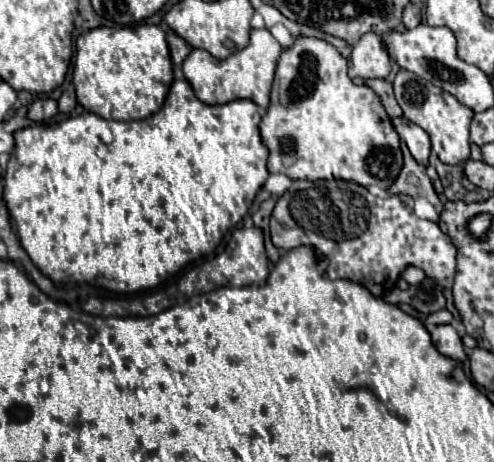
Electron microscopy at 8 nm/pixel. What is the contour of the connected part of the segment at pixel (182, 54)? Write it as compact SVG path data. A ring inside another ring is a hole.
M166 31L166 39L168 39L168 47L170 47L170 57L172 57L172 65L174 69L180 69L182 61L186 59L186 55L192 51L192 47L178 35L174 35L174 31Z

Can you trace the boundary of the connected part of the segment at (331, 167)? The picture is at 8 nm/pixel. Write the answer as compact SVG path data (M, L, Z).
M298 35L294 43L280 53L276 79L270 95L270 107L260 121L260 135L270 151L268 171L284 173L290 179L346 179L364 187L378 185L388 189L402 169L402 151L398 133L392 127L378 95L368 85L356 85L346 75L348 61L324 39Z

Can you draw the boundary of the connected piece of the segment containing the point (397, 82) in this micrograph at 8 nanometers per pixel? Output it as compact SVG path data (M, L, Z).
M400 69L394 77L394 95L396 95L398 105L404 111L404 117L408 121L420 125L430 135L432 151L438 155L438 159L442 163L458 165L470 157L468 129L470 129L474 111L460 105L450 93L442 91L440 87L434 87L430 81L424 81L406 69Z

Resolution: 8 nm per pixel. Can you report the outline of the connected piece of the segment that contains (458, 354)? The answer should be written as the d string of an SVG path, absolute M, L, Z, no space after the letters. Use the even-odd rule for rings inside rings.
M436 325L432 329L432 343L446 357L452 357L456 361L464 361L466 359L466 353L464 353L464 345L460 341L460 335L456 333L456 329L452 325Z

